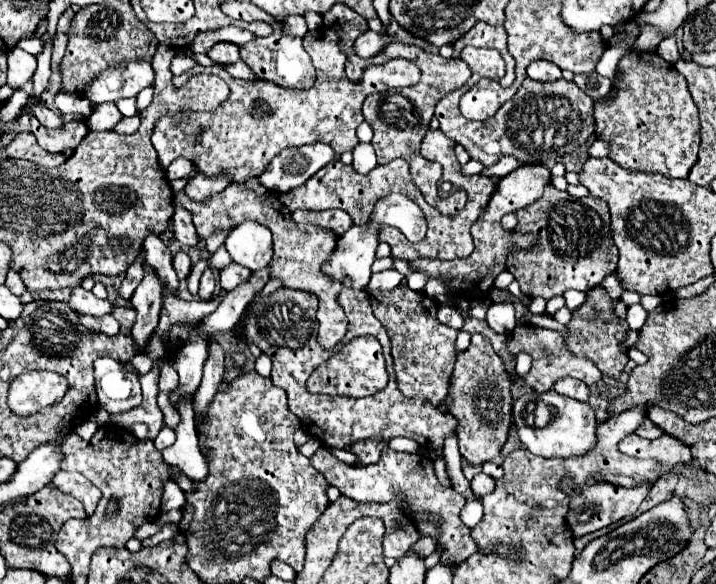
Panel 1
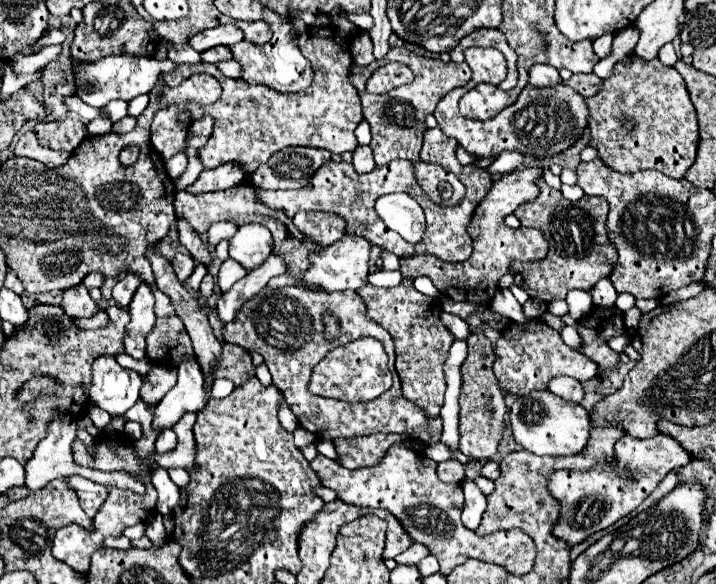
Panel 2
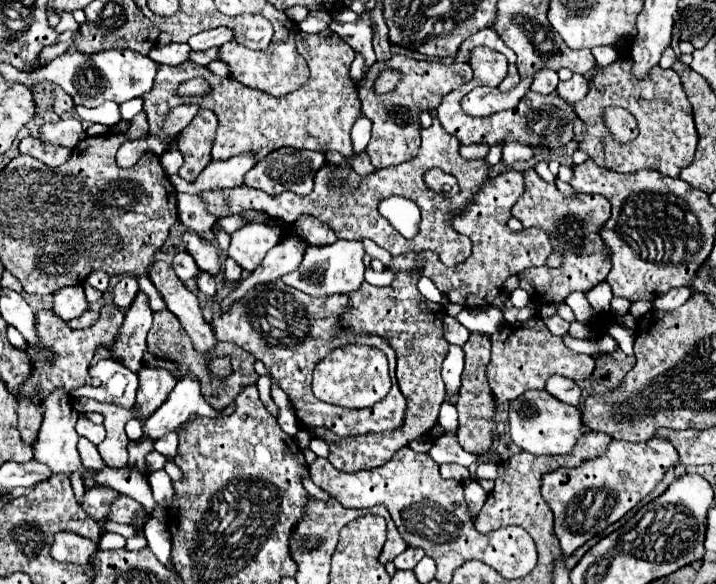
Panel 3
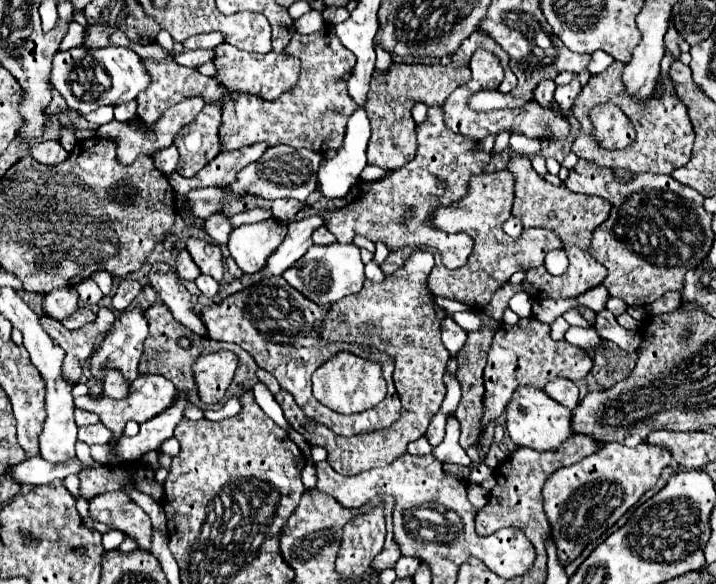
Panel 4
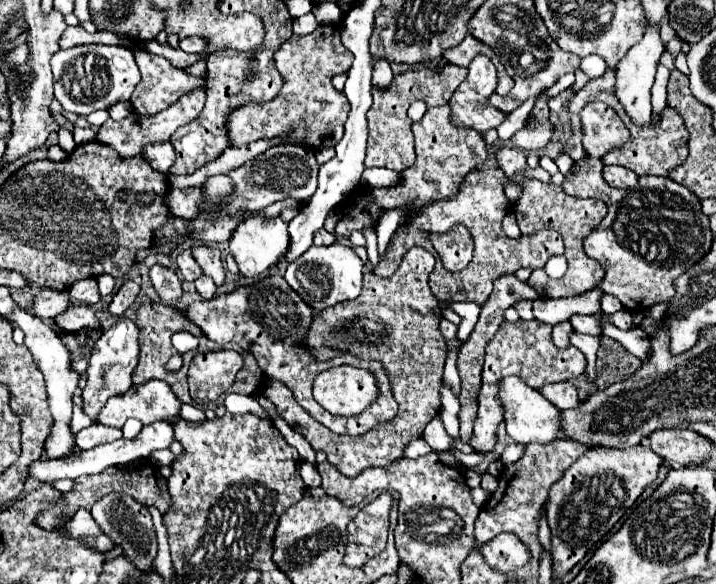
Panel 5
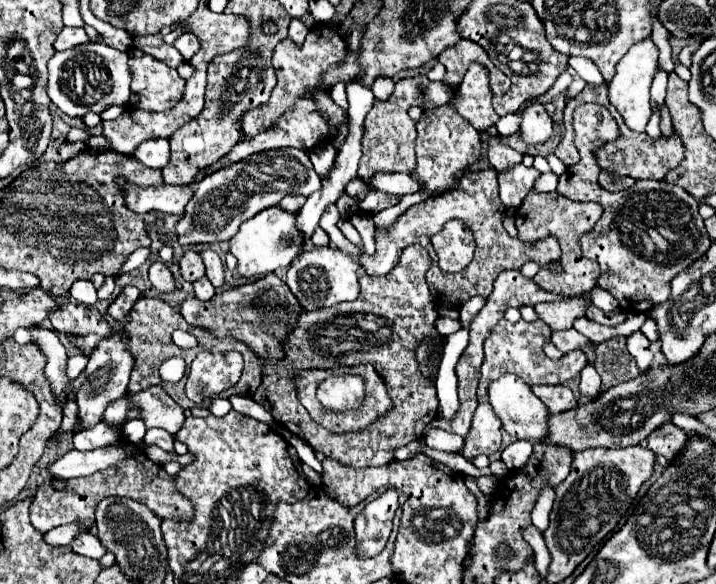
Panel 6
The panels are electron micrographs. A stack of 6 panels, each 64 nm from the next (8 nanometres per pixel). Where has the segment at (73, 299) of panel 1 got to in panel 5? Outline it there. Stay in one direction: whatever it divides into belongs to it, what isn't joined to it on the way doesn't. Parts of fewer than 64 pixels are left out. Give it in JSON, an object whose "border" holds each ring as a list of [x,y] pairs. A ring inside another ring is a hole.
{"border":[[[38,290],[32,302],[32,314],[40,320],[54,318],[68,308],[68,292],[52,292],[52,290]]]}

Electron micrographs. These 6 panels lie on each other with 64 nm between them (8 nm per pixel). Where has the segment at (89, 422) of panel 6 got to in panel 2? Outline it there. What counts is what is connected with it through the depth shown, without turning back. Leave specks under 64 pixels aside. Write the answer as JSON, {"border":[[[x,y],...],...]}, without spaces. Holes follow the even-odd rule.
{"border":[[[140,284],[140,288],[136,290],[128,314],[130,314],[130,322],[126,326],[124,352],[134,360],[142,360],[146,358],[146,336],[156,322],[154,296],[146,284]]]}

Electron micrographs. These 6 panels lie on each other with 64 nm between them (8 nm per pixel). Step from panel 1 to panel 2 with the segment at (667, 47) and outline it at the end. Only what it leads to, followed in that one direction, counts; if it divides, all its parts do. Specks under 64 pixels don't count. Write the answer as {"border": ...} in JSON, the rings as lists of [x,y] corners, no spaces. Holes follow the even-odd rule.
{"border":[[[672,43],[665,44],[658,54],[658,58],[665,66],[672,67],[679,60]]]}

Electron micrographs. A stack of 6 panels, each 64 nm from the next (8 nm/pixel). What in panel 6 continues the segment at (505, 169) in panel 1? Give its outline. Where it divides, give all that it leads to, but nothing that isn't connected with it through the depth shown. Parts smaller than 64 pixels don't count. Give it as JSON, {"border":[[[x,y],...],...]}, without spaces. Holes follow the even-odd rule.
{"border":[[[528,106],[522,114],[520,124],[522,140],[528,144],[546,142],[552,136],[552,118],[548,116],[544,106]]]}

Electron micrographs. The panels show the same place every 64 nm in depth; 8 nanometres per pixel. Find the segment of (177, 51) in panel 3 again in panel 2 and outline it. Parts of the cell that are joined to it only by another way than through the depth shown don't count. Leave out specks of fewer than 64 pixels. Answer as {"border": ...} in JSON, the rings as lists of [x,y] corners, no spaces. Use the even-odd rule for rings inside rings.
{"border":[[[168,43],[167,49],[167,58],[178,65],[196,64],[202,62],[200,53],[196,52],[188,43]]]}

